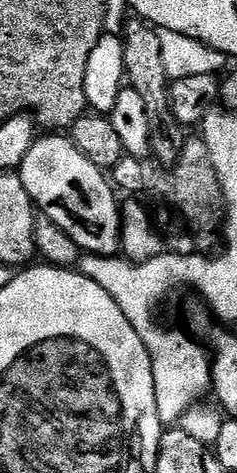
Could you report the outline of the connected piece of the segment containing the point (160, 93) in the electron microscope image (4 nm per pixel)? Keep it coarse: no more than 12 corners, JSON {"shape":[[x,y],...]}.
{"shape":[[141,18],[122,36],[129,87],[148,109],[153,159],[172,166],[183,125],[170,109],[158,32]]}

